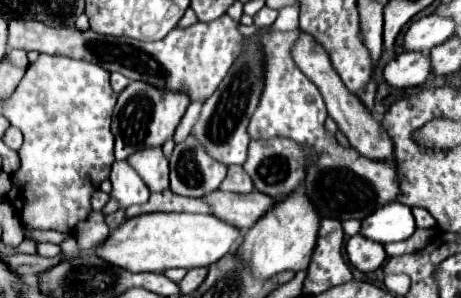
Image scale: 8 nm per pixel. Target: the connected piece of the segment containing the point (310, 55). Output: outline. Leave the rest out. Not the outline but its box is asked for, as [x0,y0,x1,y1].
[292,34,392,162]

